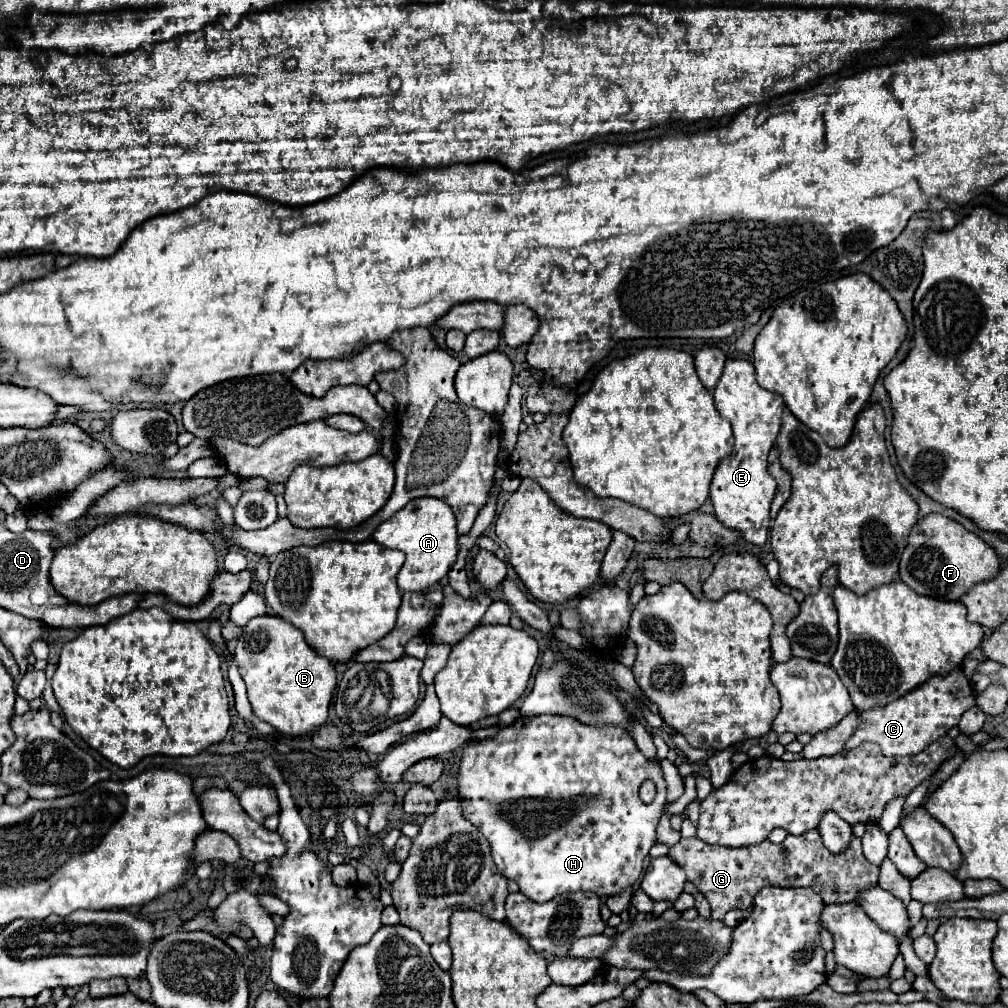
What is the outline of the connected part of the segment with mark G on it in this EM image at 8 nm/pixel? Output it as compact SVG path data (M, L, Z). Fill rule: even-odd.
M818 830L804 832L800 836L788 834L782 844L772 844L770 840L764 840L762 844L748 846L748 848L710 846L694 836L694 838L682 838L676 846L670 848L668 854L686 870L688 880L698 888L698 892L702 892L706 896L706 900L710 902L714 920L724 920L726 912L734 910L734 908L748 910L752 906L752 900L756 898L756 892L760 892L760 888L766 888L766 886L780 886L780 888L802 886L802 888L814 890L818 896L824 898L824 902L852 902L860 896L860 892L876 886L878 876L880 876L880 868L864 858L858 836L852 836L852 840L850 840L848 848L844 848L844 852L832 854L832 852L828 852L828 848L824 848Z

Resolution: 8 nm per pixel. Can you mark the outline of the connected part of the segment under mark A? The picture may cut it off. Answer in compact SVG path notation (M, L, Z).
M416 498L408 502L400 512L396 512L396 516L376 528L374 540L386 548L402 550L406 554L406 562L398 574L398 588L402 592L422 592L438 584L458 556L456 516L440 498Z

